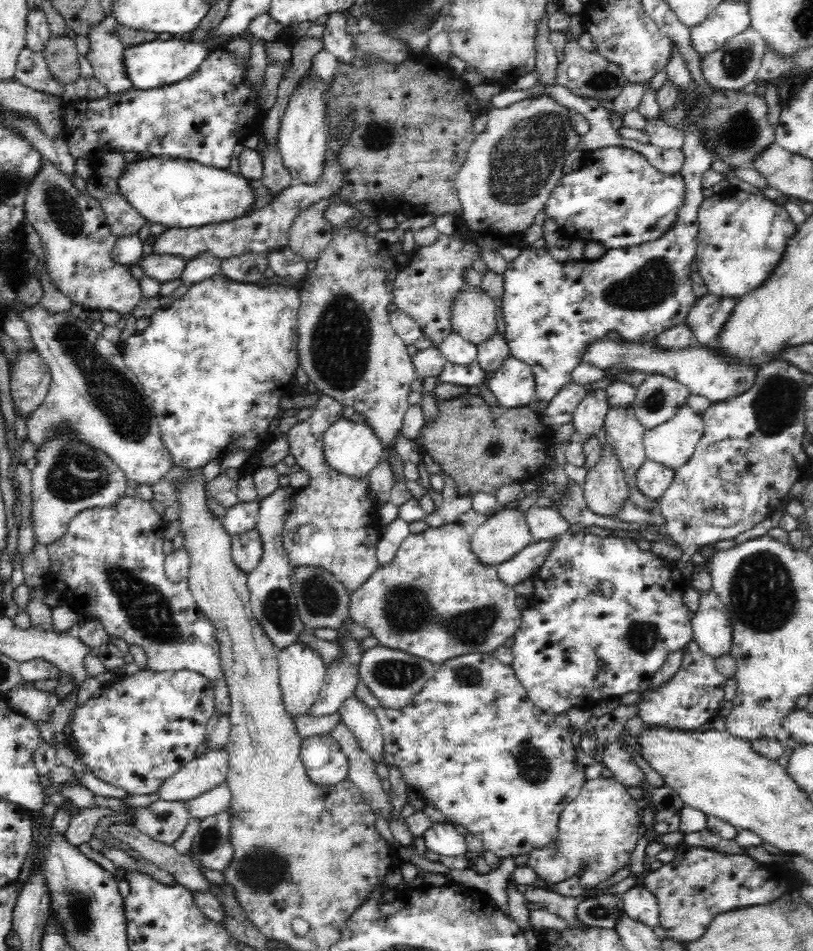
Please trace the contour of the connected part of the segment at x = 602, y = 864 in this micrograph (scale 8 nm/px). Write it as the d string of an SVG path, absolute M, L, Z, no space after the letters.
M612 777L587 780L581 788L578 796L570 804L567 804L558 816L557 838L552 843L552 848L532 849L528 853L526 866L532 868L540 881L546 884L555 884L574 877L577 873L580 886L584 889L594 889L598 885L610 879L624 867L628 867L630 854L638 840L640 818L636 807L637 794L626 788L622 783Z

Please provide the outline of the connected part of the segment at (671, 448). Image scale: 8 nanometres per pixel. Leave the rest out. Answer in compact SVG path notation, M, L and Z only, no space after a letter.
M686 404L674 418L645 432L642 442L646 459L676 472L694 455L704 430L703 418Z

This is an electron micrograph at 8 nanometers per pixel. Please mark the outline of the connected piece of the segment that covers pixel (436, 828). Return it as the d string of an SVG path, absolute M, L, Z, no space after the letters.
M434 823L423 834L428 850L436 852L439 856L465 857L467 842L465 836L447 823Z

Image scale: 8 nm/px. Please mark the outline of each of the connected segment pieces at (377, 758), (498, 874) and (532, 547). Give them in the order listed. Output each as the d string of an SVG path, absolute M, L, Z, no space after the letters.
M347 698L340 707L342 722L352 731L360 749L364 750L376 764L383 762L383 732L374 711L356 699Z
M515 857L501 858L501 864L496 869L492 869L486 876L480 876L480 874L469 868L464 872L451 870L448 877L454 884L471 886L472 889L485 893L490 899L494 900L498 908L506 915L509 915L507 881L517 867L514 860Z
M544 539L532 542L523 548L510 560L497 565L497 575L505 584L513 586L533 578L545 558L550 554L552 543L555 539Z

